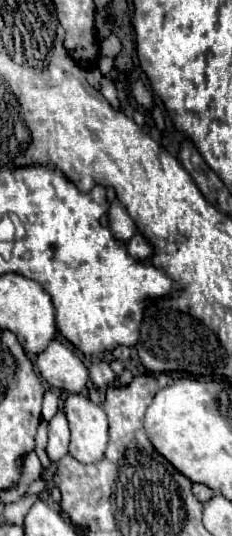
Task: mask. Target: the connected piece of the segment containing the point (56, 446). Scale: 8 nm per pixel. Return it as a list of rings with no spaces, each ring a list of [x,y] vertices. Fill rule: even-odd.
[[[60,409],[50,421],[50,433],[48,433],[48,445],[46,445],[46,453],[52,463],[58,463],[68,453],[68,441],[70,441],[68,421],[64,419],[64,413]]]

